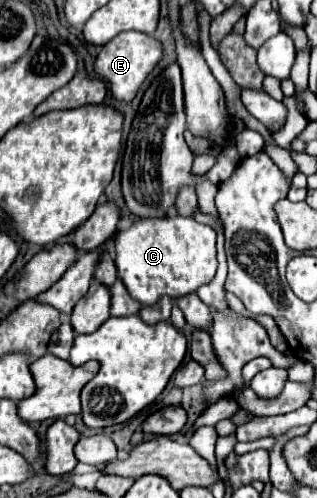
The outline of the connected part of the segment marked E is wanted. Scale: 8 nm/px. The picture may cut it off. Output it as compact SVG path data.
M126 31L116 35L112 41L108 41L102 51L96 57L96 73L108 83L112 95L118 101L132 101L146 81L146 77L154 71L158 61L162 59L162 43L154 39L152 35L138 33L138 31Z

